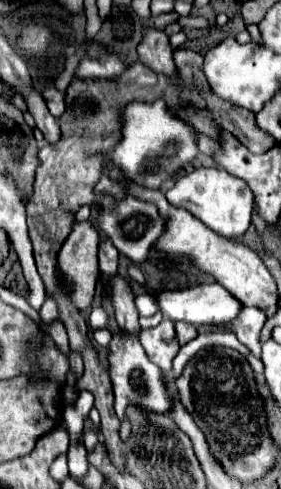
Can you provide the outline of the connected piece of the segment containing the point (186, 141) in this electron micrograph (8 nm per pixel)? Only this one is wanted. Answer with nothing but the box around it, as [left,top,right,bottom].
[111,99,197,189]

